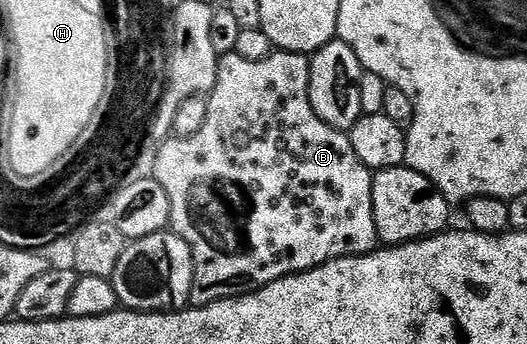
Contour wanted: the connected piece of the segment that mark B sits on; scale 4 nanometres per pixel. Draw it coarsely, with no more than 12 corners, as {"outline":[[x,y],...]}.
{"outline":[[220,55],[153,177],[192,308],[380,246],[311,60]]}

